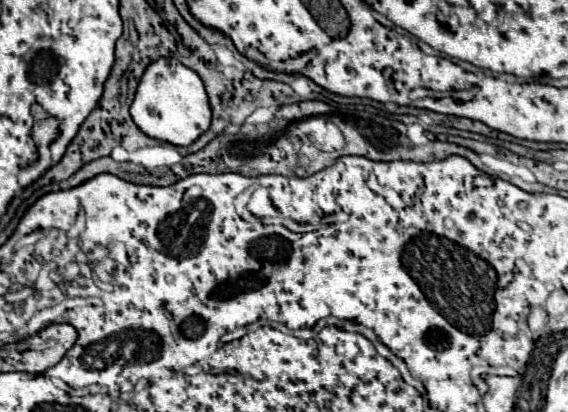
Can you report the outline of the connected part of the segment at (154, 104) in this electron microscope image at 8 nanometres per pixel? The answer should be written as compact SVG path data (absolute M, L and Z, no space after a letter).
M161 57L145 69L129 111L145 135L177 147L189 147L211 125L211 107L201 77L177 59Z

